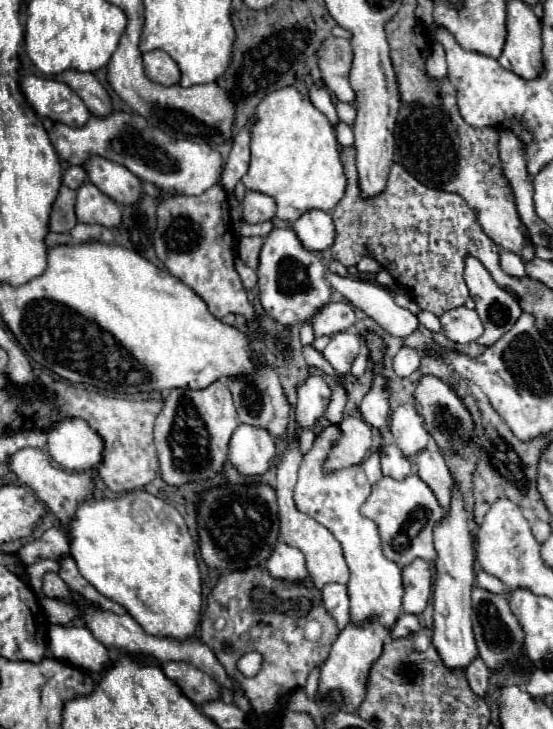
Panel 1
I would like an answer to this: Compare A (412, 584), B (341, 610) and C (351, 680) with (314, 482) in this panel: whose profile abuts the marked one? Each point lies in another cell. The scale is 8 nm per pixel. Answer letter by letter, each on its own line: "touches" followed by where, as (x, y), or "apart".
A: touches (403, 590)
B: touches (349, 602)
C: touches (372, 617)

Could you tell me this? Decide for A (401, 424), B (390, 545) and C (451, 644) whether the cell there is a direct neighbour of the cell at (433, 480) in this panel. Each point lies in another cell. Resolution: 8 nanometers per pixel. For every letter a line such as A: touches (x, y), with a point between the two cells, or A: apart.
A: touches (421, 450)
B: touches (432, 492)
C: touches (450, 497)

